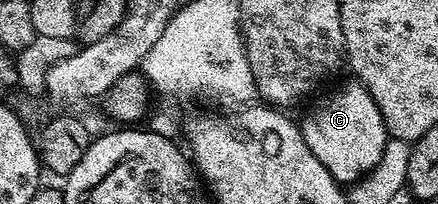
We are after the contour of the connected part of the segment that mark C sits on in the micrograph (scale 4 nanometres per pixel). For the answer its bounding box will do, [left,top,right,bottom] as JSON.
[298,80,390,184]

